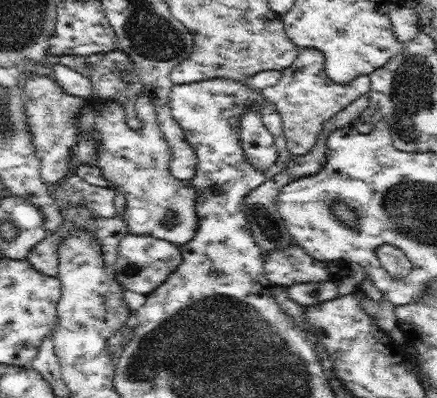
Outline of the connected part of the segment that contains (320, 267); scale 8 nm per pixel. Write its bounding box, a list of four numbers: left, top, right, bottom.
[264,245,344,287]

